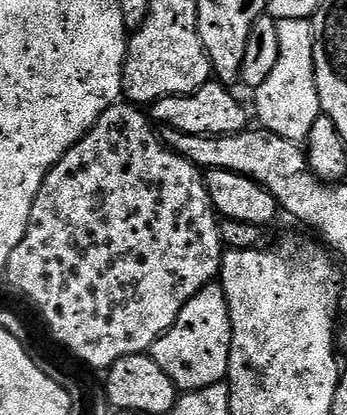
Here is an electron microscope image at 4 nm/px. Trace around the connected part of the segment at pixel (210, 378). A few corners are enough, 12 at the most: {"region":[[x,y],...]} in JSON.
{"region":[[204,286],[152,345],[177,391],[224,382],[230,308]]}

